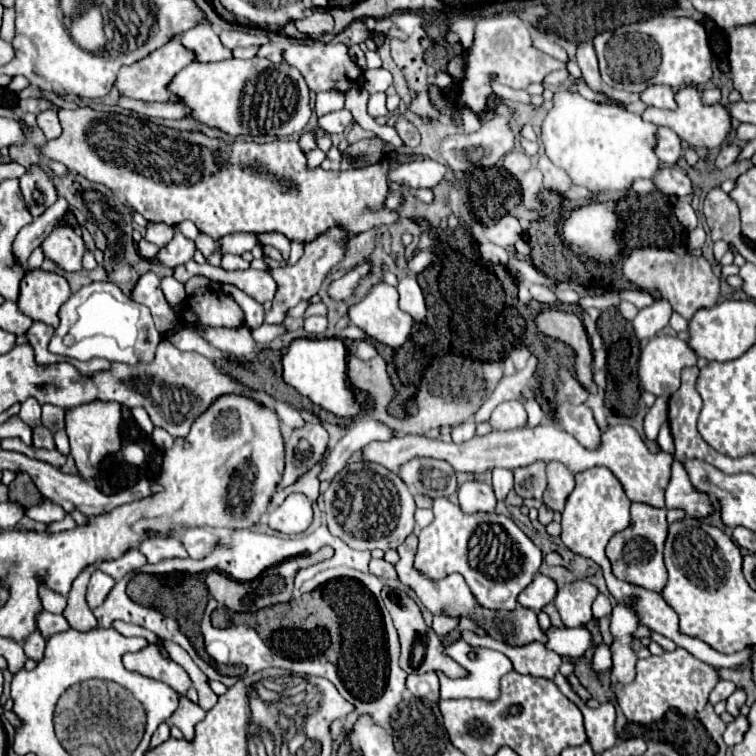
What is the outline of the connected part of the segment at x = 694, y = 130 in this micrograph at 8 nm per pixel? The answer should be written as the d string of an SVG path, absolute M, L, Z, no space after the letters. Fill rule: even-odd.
M688 86L688 88L680 88L674 96L676 100L676 110L660 110L660 108L646 108L646 112L642 114L642 118L646 122L652 122L656 126L668 126L672 128L682 142L686 142L690 148L704 148L704 150L712 150L712 148L720 148L728 134L732 132L732 116L728 112L726 106L722 106L720 102L718 104L712 104L712 106L706 106L702 102L702 94L694 88L694 86Z

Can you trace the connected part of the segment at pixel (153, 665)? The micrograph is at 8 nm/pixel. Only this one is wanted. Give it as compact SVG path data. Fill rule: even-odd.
M158 638L156 642L146 644L136 653L126 653L122 662L124 668L128 668L132 672L140 672L148 678L154 676L154 678L170 684L178 694L186 694L186 690L192 686L190 676L170 656L164 656L164 652L166 652L164 640Z

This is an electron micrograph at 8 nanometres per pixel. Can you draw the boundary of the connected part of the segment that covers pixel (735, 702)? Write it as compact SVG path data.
M738 688L728 700L726 700L726 710L732 714L732 716L738 716L740 714L740 708L744 706L746 702L746 692L742 688Z

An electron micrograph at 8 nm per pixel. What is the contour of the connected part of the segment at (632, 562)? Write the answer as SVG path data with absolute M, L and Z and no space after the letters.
M632 504L630 508L632 522L624 532L618 532L606 546L606 556L612 564L612 572L616 578L626 580L630 584L638 584L646 590L662 594L666 584L666 568L662 562L664 540L668 536L666 524L666 508L652 508L648 504Z

